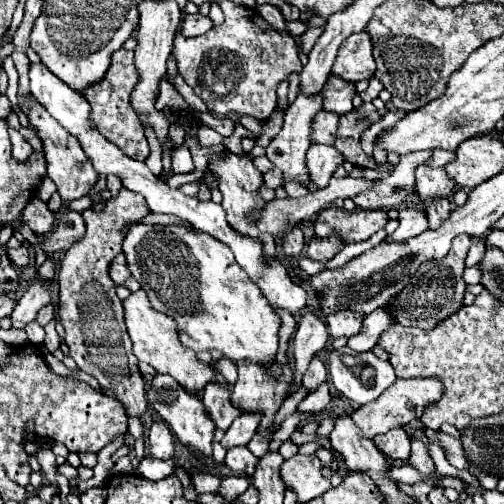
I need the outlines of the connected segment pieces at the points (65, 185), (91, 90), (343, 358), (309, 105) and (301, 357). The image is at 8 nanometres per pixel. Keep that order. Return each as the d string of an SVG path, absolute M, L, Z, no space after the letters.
M26 99L22 111L28 115L30 123L36 127L36 131L38 131L38 135L42 139L44 157L46 157L46 163L48 163L48 177L56 183L56 189L58 189L62 201L68 203L72 199L84 197L92 189L92 185L98 181L98 173L94 171L88 157L82 153L80 143L76 141L76 137L68 135L68 131L62 129L62 125L58 121L54 121L38 101L28 101Z
M118 49L118 51L114 51L112 63L110 63L106 75L102 77L102 81L90 85L84 93L92 107L90 117L96 125L96 129L100 129L100 133L104 133L104 137L108 141L112 141L114 145L118 145L128 157L144 161L148 157L150 149L148 149L148 141L144 137L144 127L140 125L140 121L128 101L132 85L136 85L136 67L132 65L132 51Z
M342 347L342 349L326 351L324 357L326 357L326 365L328 365L334 387L358 405L366 405L370 401L376 401L376 397L380 397L396 381L392 365L388 361L378 359L372 351L358 353L348 347Z
M300 91L298 97L296 97L296 101L284 113L282 131L266 147L266 157L274 163L276 169L282 171L284 181L294 181L298 185L312 183L312 177L310 177L308 167L306 167L306 151L312 145L312 139L310 139L310 135L312 135L312 123L314 123L316 113L322 109L322 99L324 99L322 91L318 91L314 95L306 95L306 93Z
M318 309L302 315L296 327L296 333L294 333L294 341L292 341L294 343L294 365L296 365L294 391L300 387L300 379L304 375L304 369L308 369L310 359L316 355L316 351L324 349L326 341L328 341L328 331Z

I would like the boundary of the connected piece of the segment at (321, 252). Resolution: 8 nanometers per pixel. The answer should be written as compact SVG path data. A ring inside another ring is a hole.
M312 237L308 243L308 257L316 261L328 261L340 251L340 237L328 237L328 239L318 239Z

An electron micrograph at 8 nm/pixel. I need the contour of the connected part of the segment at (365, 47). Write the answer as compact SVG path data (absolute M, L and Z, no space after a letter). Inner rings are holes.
M366 31L354 33L338 49L332 73L346 81L360 81L372 77L376 71L376 61L372 55L372 39Z

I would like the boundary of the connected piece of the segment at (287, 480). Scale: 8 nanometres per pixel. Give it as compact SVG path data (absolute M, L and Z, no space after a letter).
M296 453L280 465L280 479L298 495L298 503L308 503L330 489L330 481L320 475L320 469L322 463L316 455Z

